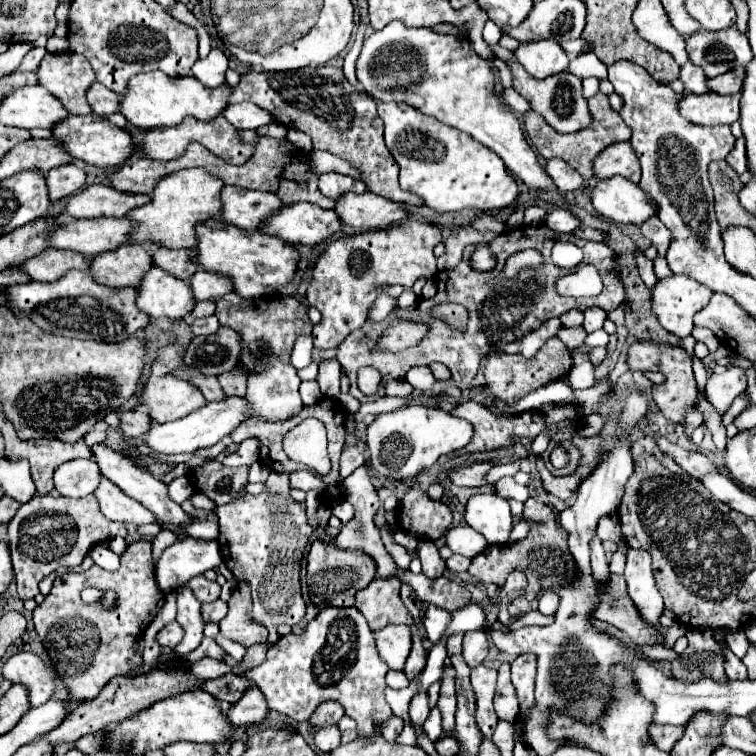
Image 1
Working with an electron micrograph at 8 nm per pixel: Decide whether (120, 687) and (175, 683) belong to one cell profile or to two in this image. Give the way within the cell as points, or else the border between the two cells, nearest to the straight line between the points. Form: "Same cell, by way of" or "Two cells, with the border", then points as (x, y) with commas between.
Same cell, by way of (147, 691)

